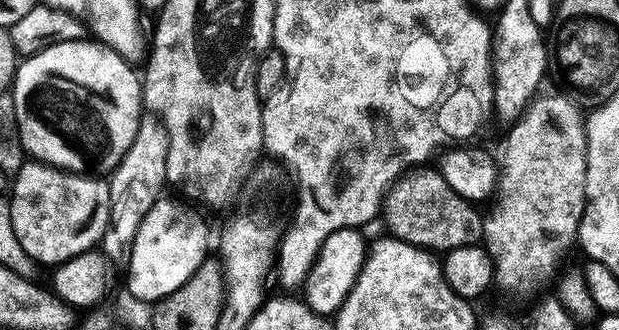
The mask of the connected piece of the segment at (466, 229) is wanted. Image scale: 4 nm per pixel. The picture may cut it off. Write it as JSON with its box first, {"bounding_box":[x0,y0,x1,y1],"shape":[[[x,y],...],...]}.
{"bounding_box":[381,168,484,252],"shape":[[[415,168],[404,173],[387,191],[381,207],[381,218],[387,221],[391,229],[388,231],[396,238],[432,252],[476,245],[483,237],[484,215],[478,214],[475,211],[478,209],[466,198],[453,192],[453,188],[445,184],[438,169],[423,169],[427,168]]]}

